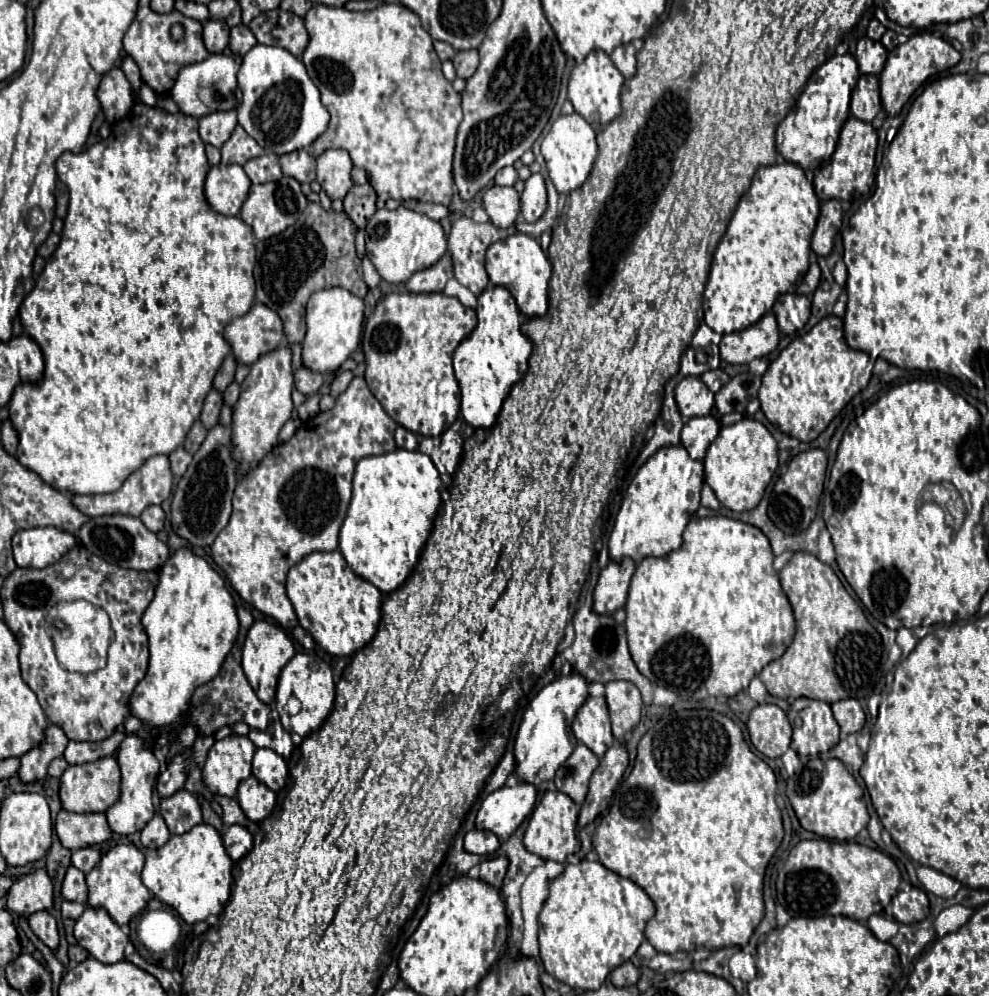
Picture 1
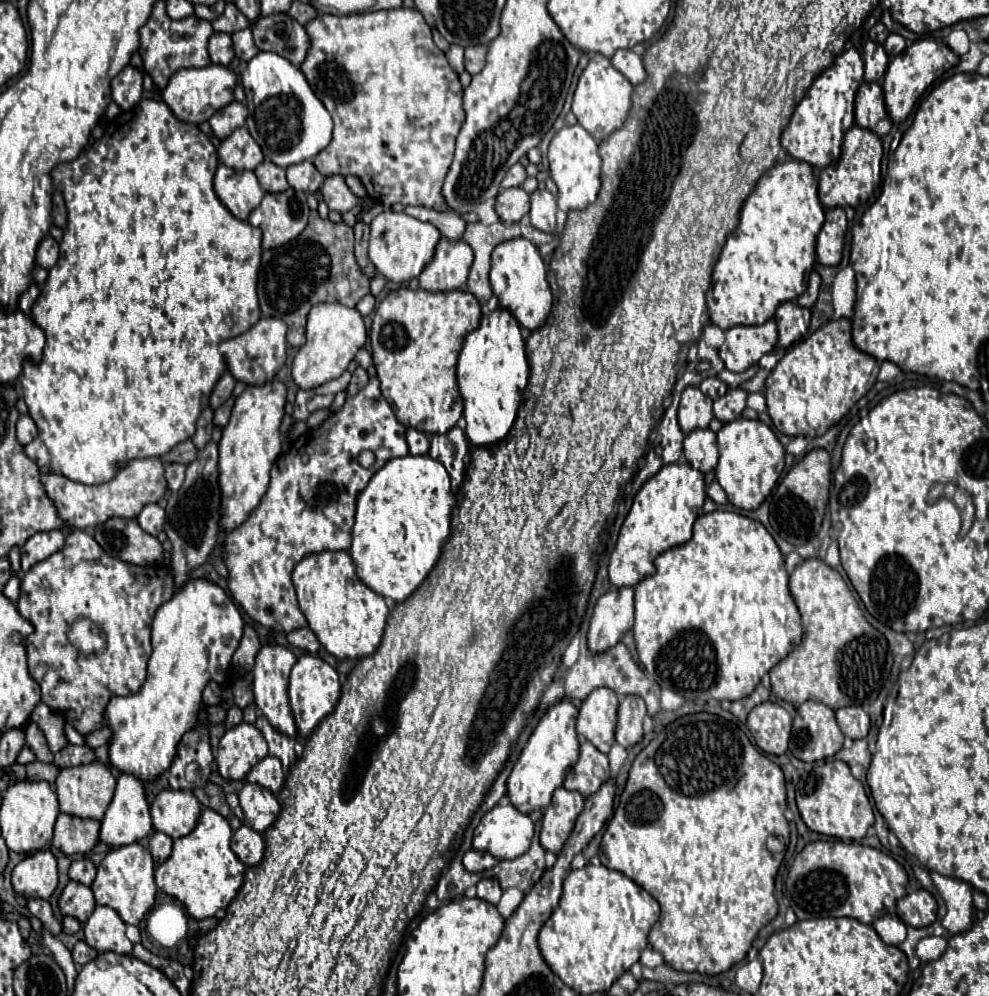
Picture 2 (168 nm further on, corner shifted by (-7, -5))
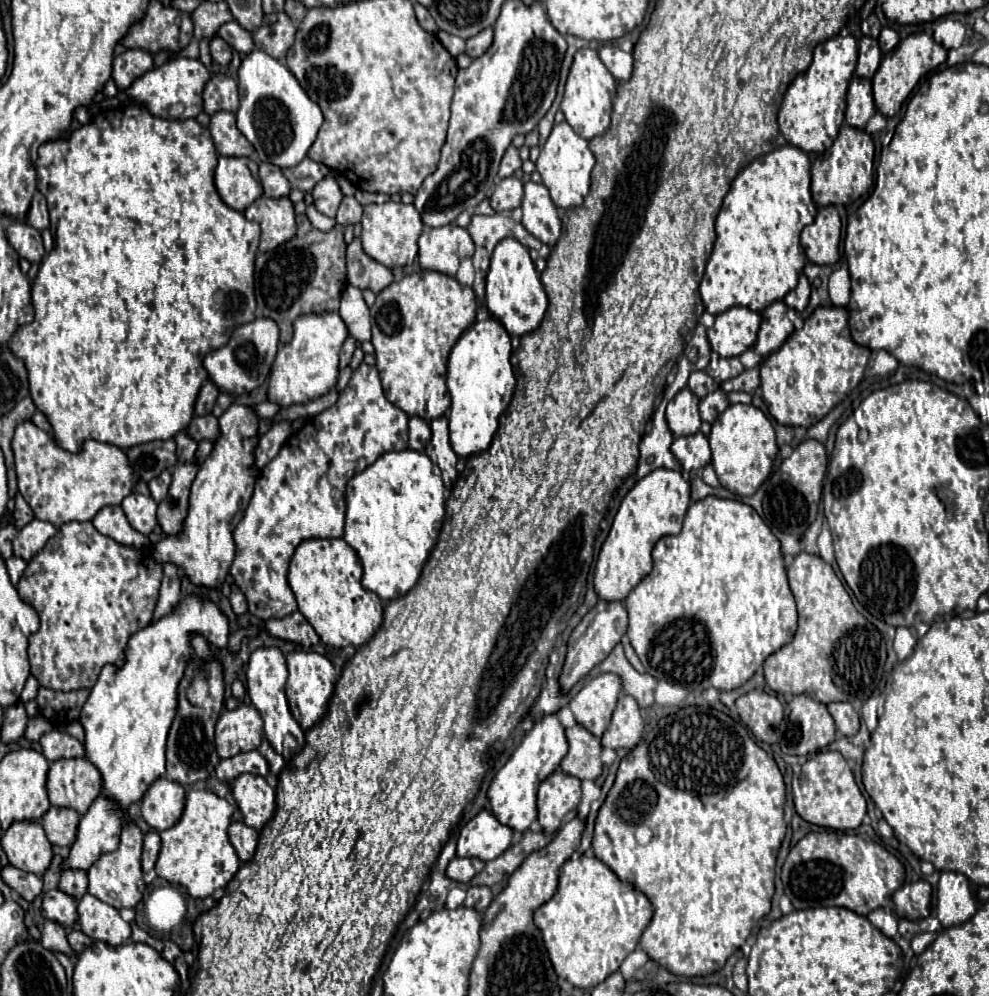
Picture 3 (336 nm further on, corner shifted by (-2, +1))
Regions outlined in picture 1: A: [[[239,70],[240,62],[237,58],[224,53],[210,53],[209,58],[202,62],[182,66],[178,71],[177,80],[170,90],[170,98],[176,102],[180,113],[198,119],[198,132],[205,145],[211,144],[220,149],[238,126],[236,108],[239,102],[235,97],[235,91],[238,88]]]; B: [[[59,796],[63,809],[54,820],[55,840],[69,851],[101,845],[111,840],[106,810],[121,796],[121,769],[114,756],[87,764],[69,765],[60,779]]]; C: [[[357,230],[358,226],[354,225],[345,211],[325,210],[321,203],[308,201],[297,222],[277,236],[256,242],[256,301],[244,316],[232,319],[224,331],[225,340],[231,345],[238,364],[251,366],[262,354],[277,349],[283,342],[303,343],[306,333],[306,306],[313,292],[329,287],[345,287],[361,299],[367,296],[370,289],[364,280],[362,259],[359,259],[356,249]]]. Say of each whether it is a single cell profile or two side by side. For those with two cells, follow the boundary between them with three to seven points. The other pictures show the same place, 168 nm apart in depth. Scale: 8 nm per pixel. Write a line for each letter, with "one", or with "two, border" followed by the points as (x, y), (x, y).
A: two, border (235, 110), (213, 111), (202, 115), (198, 119)
B: two, border (63, 809), (76, 812), (105, 813)
C: two, border (256, 301), (264, 303), (278, 315), (285, 341)

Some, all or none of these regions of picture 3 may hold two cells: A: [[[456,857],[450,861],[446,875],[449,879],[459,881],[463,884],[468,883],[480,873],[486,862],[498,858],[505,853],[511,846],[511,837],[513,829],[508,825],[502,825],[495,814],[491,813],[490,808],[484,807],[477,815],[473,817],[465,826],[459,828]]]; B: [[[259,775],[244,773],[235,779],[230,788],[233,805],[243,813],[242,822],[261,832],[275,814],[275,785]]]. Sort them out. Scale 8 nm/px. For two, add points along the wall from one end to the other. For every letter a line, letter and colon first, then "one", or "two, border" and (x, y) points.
A: two, border (457, 856), (476, 856), (485, 862)
B: one

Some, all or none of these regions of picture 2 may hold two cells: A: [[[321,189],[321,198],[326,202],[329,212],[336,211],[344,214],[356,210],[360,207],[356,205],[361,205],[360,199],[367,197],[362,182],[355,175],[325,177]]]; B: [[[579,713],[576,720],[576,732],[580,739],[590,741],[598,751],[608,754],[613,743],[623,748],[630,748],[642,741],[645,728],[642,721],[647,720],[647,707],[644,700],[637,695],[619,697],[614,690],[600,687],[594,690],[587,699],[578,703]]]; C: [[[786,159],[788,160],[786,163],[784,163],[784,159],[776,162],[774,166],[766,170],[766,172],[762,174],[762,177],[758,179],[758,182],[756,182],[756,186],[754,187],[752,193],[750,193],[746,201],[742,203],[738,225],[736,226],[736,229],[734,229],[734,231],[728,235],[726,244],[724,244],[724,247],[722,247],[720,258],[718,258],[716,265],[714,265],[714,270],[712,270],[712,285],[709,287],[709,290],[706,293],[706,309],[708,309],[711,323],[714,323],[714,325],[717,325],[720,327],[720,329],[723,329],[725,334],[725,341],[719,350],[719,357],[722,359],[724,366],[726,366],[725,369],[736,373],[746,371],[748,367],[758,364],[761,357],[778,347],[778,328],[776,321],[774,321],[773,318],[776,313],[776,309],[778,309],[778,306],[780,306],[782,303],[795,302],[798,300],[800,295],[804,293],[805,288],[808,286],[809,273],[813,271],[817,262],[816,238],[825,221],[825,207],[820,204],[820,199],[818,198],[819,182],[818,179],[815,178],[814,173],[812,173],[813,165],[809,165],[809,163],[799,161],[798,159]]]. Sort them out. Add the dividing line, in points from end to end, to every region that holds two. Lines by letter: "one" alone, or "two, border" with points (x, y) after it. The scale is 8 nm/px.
A: two, border (344, 176), (343, 181), (345, 184), (360, 198)
B: two, border (620, 697), (614, 727), (615, 741)
C: two, border (772, 318), (762, 324), (736, 324), (724, 330)

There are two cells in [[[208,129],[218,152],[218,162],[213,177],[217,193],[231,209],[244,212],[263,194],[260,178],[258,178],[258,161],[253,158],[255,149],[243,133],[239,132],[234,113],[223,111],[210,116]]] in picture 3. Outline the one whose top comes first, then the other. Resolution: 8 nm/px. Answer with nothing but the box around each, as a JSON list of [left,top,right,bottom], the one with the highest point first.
[[208,111,255,157],[213,156,263,212]]

